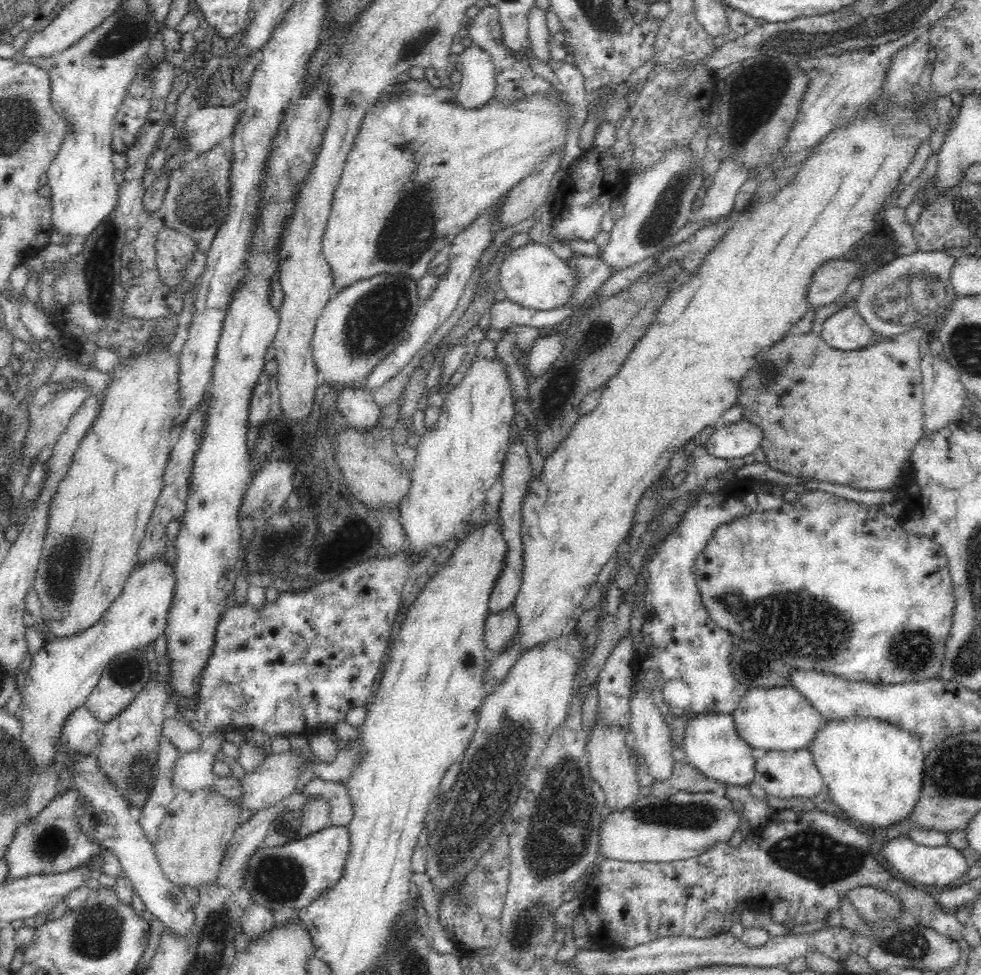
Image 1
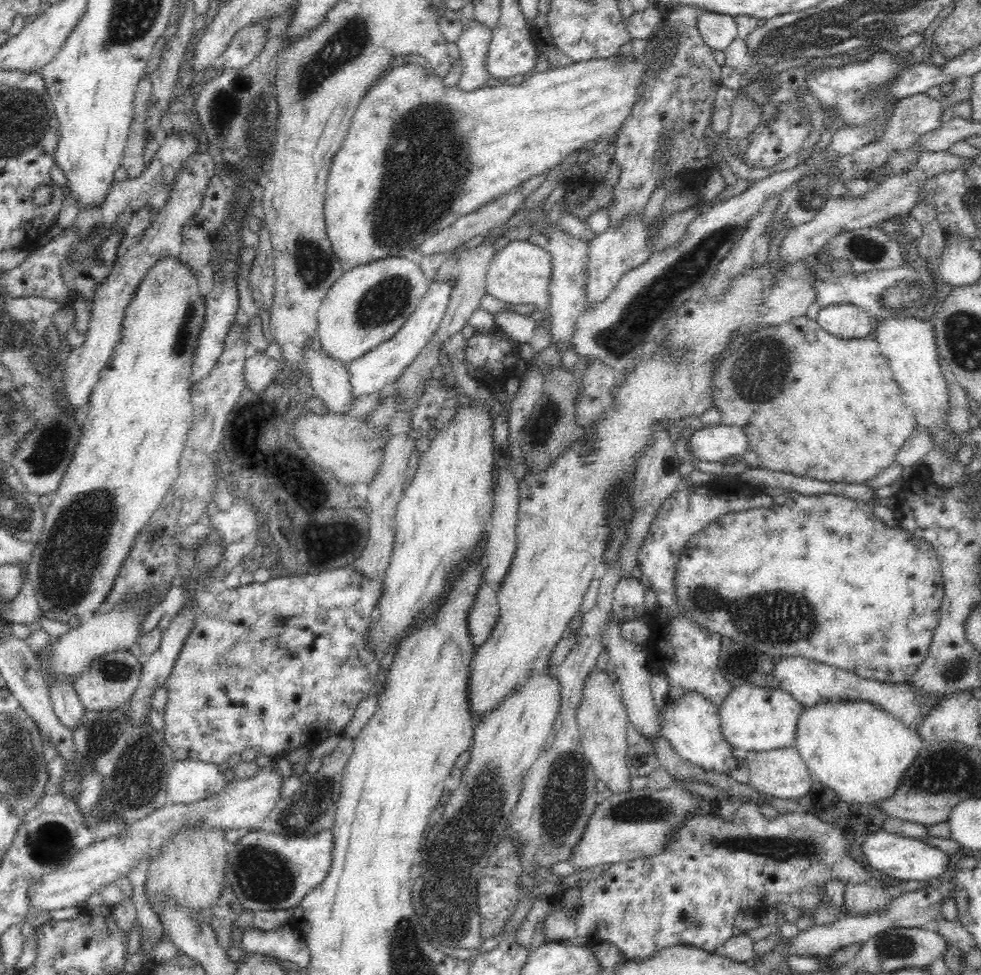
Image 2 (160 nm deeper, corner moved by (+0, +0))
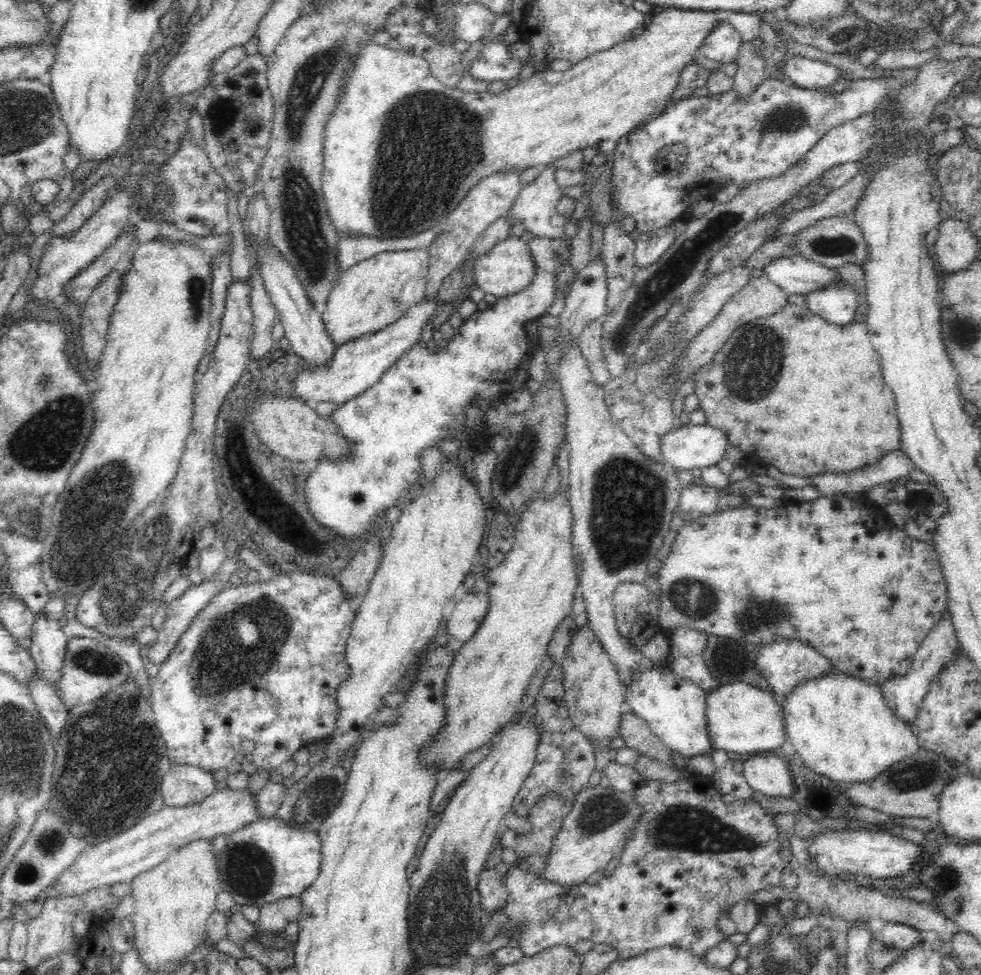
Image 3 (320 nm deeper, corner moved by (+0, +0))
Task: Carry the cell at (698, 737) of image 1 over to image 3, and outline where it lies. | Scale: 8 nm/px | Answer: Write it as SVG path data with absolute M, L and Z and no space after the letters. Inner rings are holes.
M657 663L644 669L638 666L638 670L632 672L632 682L623 684L626 687L624 702L628 704L631 712L643 718L650 730L671 751L690 757L712 753L712 743L704 722L707 692L697 684L678 676L671 668L663 668Z

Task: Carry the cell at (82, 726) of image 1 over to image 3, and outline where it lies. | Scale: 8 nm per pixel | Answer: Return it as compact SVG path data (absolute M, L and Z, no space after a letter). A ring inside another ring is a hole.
M42 610L36 612L30 638L30 654L40 672L54 685L60 676L67 636L59 620L46 616Z

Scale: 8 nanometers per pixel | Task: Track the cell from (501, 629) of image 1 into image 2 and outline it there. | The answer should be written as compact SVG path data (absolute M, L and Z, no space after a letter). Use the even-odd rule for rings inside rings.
M482 579L474 594L472 606L466 614L466 627L468 627L470 639L472 639L475 647L486 642L486 638L490 636L496 620L498 620L496 588Z

